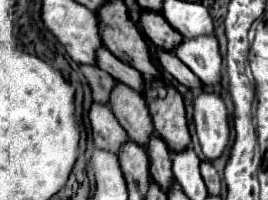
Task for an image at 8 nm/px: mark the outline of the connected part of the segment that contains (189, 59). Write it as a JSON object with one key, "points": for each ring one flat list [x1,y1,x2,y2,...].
{"points":[[214,36,184,38,172,50,204,84,214,86,220,82,222,58,218,52,218,42]]}

